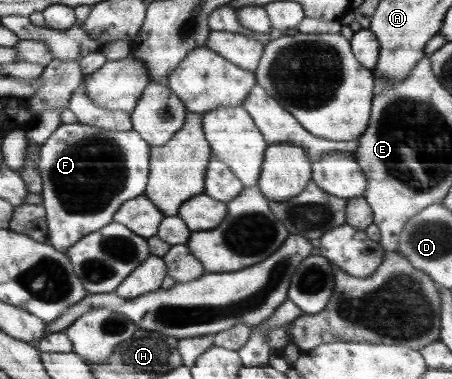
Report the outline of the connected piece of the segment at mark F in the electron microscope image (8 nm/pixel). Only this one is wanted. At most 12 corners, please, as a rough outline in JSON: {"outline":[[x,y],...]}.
{"outline":[[62,123],[42,144],[42,206],[64,253],[147,190],[134,129]]}

